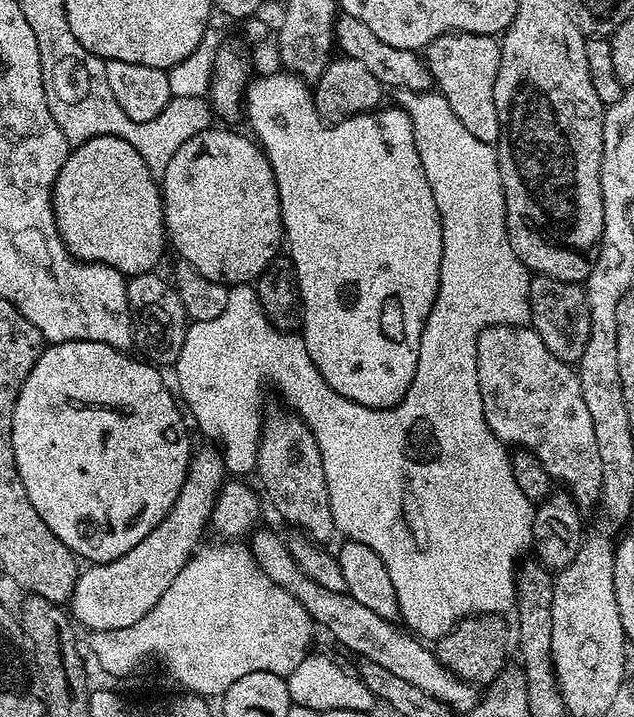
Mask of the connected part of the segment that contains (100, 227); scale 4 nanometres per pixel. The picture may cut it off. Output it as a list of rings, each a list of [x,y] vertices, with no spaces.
[[[117,136],[90,138],[69,151],[52,187],[52,213],[66,250],[78,260],[105,264],[131,278],[153,271],[164,256],[166,229],[161,185],[150,174],[150,166],[146,166],[142,154]]]

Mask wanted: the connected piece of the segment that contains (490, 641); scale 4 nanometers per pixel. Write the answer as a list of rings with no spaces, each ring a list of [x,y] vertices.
[[[500,614],[465,616],[441,640],[435,641],[434,651],[440,665],[468,684],[491,685],[506,667],[504,659],[508,656],[508,624],[504,619]]]

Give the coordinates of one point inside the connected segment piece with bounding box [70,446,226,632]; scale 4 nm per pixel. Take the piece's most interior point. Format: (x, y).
(110, 596)

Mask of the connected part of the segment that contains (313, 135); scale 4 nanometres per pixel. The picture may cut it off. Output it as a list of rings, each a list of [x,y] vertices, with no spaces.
[[[277,71],[270,73],[269,76],[260,76],[257,80],[255,77],[249,83],[244,93],[244,111],[246,121],[248,120],[249,126],[252,127],[251,135],[264,149],[274,170],[280,199],[280,217],[284,223],[286,252],[296,270],[300,303],[304,310],[302,325],[304,345],[314,366],[318,366],[318,374],[322,374],[322,378],[326,378],[329,386],[338,394],[342,394],[342,398],[350,398],[362,406],[371,408],[393,408],[406,394],[406,390],[410,390],[410,382],[414,382],[414,370],[418,366],[418,346],[424,323],[438,294],[438,278],[442,262],[442,222],[438,206],[434,202],[434,194],[430,190],[430,182],[426,182],[426,170],[422,170],[422,161],[418,158],[418,150],[414,146],[412,123],[403,109],[397,106],[390,108],[380,106],[375,111],[346,117],[335,121],[331,126],[326,126],[321,115],[316,112],[313,89],[306,80],[294,72]]]

